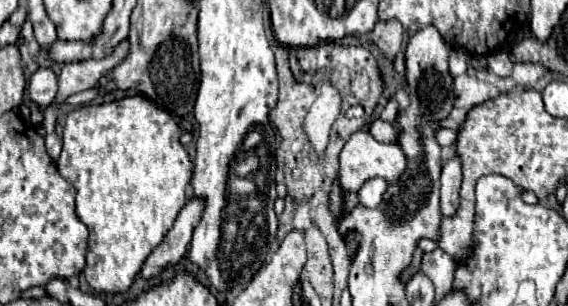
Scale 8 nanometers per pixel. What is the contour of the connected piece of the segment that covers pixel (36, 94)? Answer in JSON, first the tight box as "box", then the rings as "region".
{"box":[28,69,58,107],"region":[[[38,69],[32,73],[28,81],[28,97],[36,105],[48,107],[54,101],[56,91],[58,91],[58,79],[52,69]]]}

